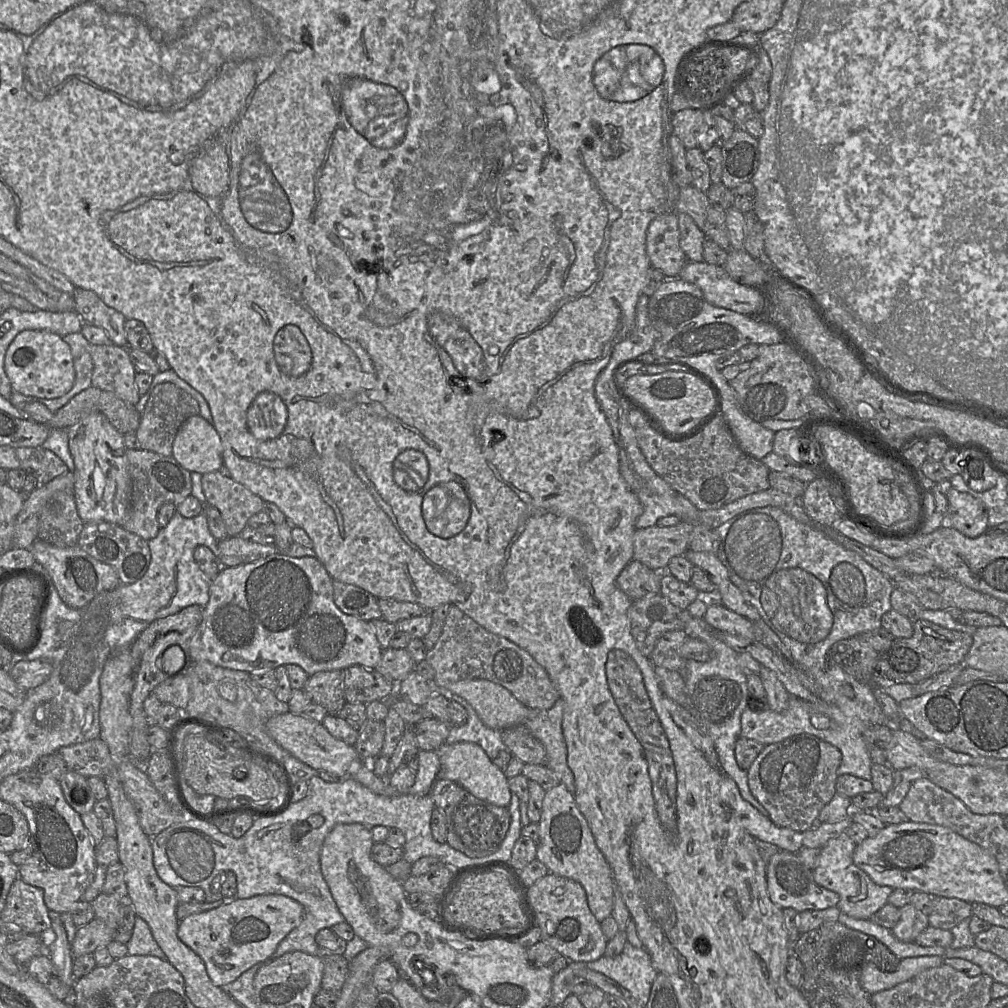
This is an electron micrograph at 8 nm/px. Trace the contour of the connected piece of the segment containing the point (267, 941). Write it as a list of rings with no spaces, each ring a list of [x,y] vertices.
[[[257,895],[187,916],[179,921],[177,936],[202,959],[212,983],[223,987],[255,964],[268,960],[279,943],[302,922],[304,915],[304,907],[290,897]]]

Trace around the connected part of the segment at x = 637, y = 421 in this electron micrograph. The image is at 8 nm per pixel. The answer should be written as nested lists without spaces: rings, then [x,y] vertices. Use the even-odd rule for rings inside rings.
[[[630,409],[628,420],[651,468],[700,511],[718,509],[770,488],[769,468],[740,449],[723,415],[716,417],[701,433],[683,442],[662,437],[636,410]]]

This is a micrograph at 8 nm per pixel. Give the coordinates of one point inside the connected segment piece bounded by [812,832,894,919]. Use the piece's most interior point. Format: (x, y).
(859, 897)

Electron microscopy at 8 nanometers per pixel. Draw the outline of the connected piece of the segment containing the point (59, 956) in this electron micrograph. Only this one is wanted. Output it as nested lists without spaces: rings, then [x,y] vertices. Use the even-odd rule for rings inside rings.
[[[49,910],[49,916],[51,918],[51,929],[55,936],[54,942],[48,948],[49,957],[62,982],[67,986],[74,986],[75,979],[72,972],[74,957],[71,952],[71,944],[68,942],[60,914]]]

